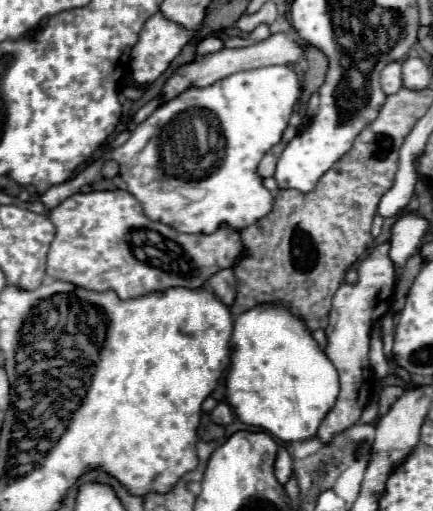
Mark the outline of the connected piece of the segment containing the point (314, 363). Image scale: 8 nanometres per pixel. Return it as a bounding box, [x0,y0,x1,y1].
[225,302,339,444]

